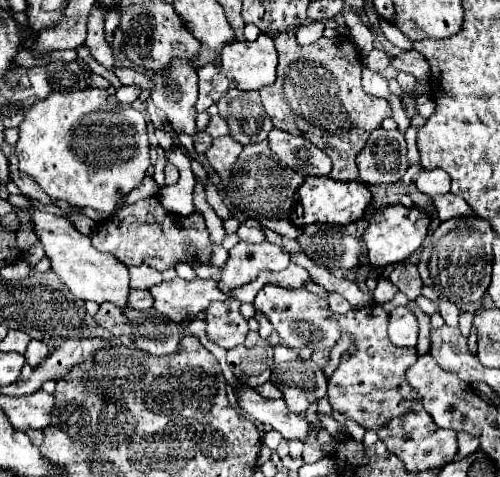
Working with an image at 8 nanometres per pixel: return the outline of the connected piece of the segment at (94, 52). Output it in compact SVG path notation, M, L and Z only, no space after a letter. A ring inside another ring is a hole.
M95 2L95 6L91 8L91 14L89 14L89 20L87 20L87 40L85 40L85 46L89 48L91 56L103 64L107 70L111 70L115 66L113 62L113 54L111 54L111 46L105 42L105 20L103 20L103 14L105 14L105 8Z

